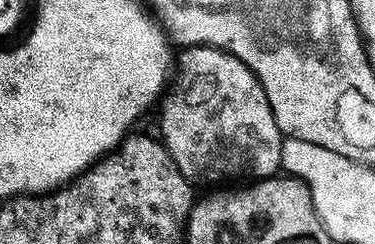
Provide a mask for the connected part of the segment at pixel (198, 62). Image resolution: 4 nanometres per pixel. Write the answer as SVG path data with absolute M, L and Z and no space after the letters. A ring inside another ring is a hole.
M188 46L181 52L184 53L181 56L179 53L174 64L174 79L162 97L164 109L160 112L158 131L178 170L196 186L203 180L208 184L215 180L255 182L277 175L281 171L280 154L285 137L274 122L274 110L270 110L270 102L266 102L266 90L262 90L258 78L237 56L220 48Z

